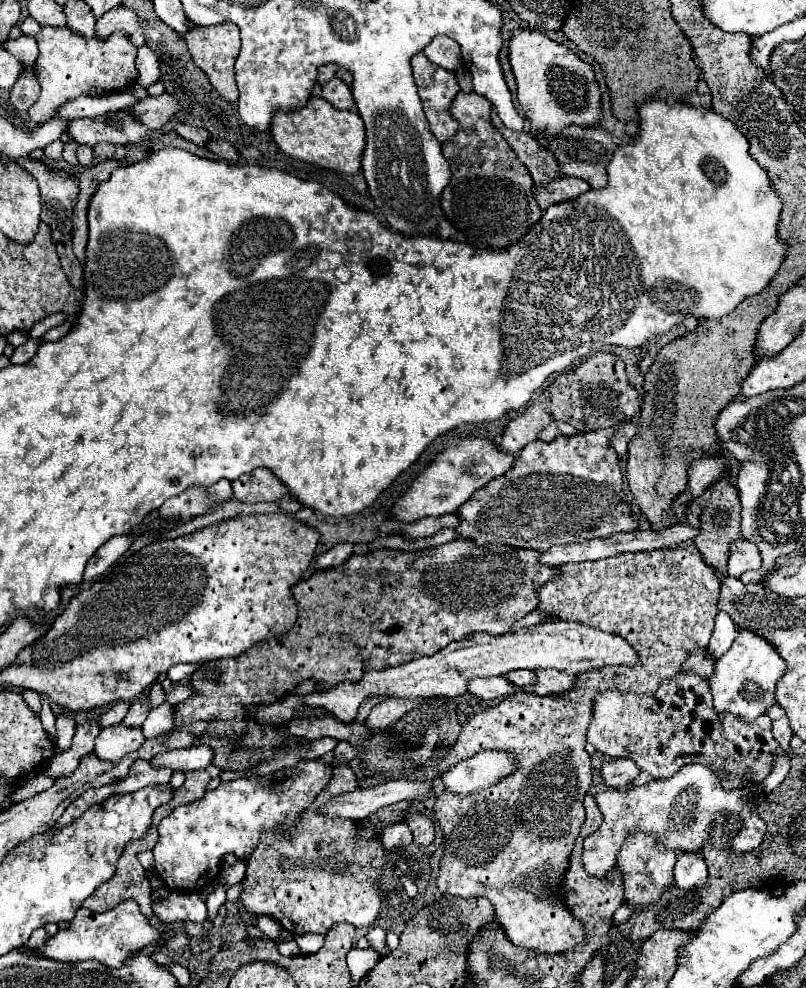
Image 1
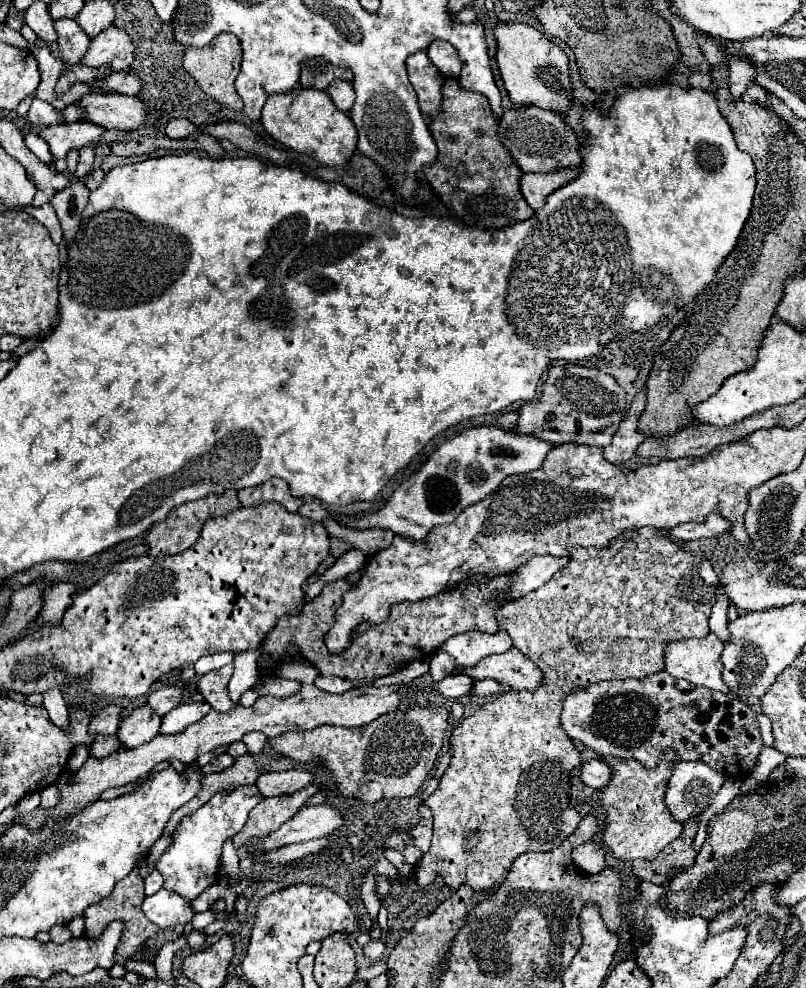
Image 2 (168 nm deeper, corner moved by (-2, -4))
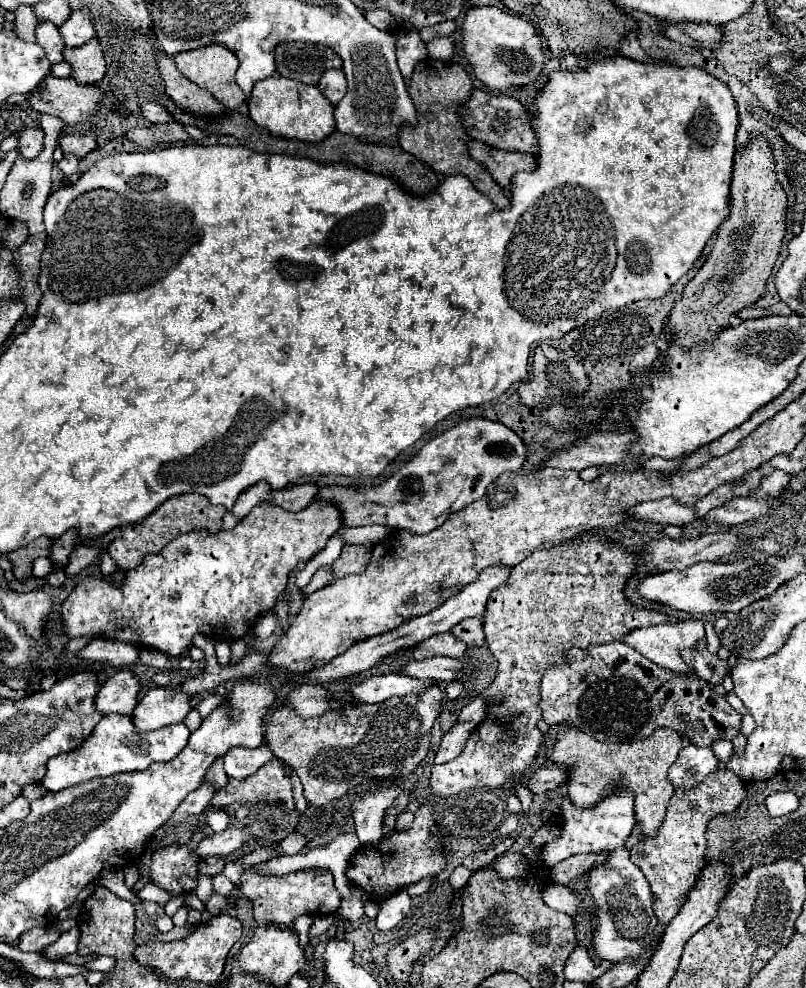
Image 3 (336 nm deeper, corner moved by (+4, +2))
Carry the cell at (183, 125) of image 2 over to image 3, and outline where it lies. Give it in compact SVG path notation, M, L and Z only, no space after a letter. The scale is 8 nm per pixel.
M148 101L140 107L142 115L146 119L150 119L152 123L170 123L172 121L172 115L158 103L158 101Z

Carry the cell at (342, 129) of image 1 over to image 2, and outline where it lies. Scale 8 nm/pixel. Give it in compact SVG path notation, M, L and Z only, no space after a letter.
M298 87L286 95L270 95L260 121L276 141L328 167L344 167L356 151L358 131L352 125L354 121L334 107L326 91Z

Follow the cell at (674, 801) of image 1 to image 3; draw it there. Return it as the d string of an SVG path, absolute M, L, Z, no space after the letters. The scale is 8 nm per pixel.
M686 745L680 749L678 759L670 765L668 779L676 789L680 787L690 789L700 781L704 781L704 777L716 767L718 767L718 759L710 747Z

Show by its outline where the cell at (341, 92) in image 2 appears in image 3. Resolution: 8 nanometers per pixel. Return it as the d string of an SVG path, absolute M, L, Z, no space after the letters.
M328 69L318 81L318 89L332 105L336 105L346 95L344 71L342 69Z

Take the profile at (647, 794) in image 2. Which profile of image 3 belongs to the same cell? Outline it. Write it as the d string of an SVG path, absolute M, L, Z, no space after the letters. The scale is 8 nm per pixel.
M560 723L554 739L556 743L550 747L550 751L546 751L546 759L556 765L568 767L566 787L574 805L584 809L596 805L610 793L610 789L616 785L616 779L618 785L622 779L622 785L626 785L636 795L636 821L642 825L644 835L652 837L658 833L658 827L666 813L666 805L674 795L674 787L670 785L666 771L676 761L682 747L682 737L678 737L676 731L662 727L646 737L646 741L600 743L574 725Z

